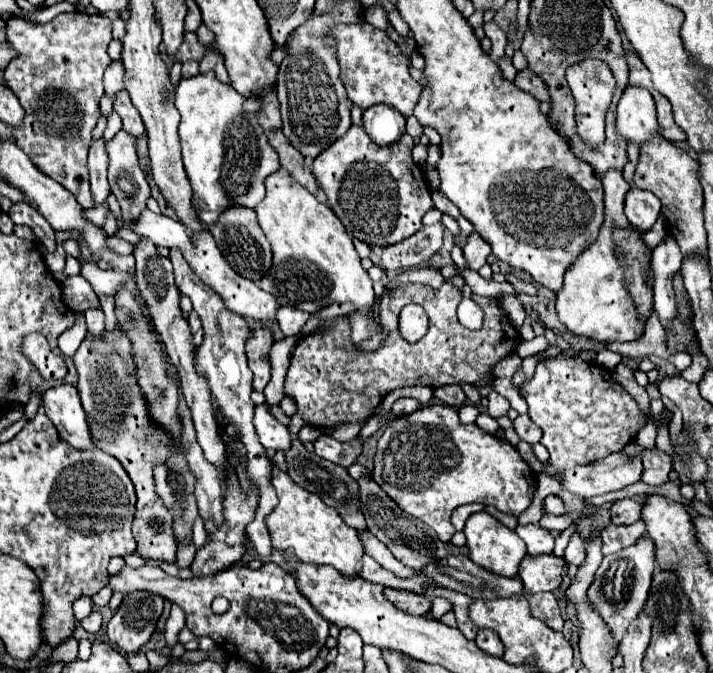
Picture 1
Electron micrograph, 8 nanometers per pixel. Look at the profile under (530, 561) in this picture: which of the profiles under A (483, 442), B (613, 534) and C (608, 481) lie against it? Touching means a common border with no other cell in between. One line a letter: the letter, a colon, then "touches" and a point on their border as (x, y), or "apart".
A: apart
B: apart
C: apart

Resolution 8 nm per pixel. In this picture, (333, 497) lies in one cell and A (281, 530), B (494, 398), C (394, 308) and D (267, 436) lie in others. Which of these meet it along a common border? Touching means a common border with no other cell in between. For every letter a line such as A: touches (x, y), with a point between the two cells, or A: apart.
A: touches (323, 501)
B: apart
C: touches (300, 418)
D: touches (289, 438)

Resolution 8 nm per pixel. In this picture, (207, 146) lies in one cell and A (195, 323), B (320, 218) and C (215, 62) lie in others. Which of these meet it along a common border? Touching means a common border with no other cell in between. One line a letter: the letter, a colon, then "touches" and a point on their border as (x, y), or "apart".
A: apart
B: touches (265, 185)
C: touches (215, 77)

